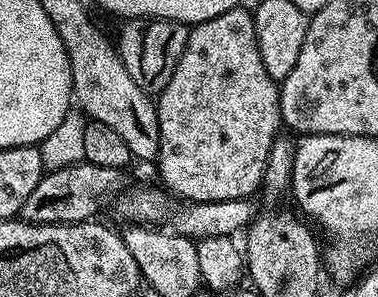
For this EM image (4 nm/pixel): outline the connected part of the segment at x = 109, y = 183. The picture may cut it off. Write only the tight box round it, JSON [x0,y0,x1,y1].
[19,162,126,226]

